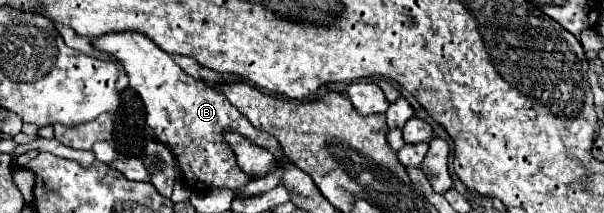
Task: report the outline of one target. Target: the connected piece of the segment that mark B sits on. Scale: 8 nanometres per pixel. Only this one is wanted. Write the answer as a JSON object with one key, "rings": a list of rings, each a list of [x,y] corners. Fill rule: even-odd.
{"rings":[[[131,30],[109,32],[97,36],[95,40],[91,40],[91,44],[95,50],[109,54],[123,66],[125,74],[129,76],[129,86],[141,96],[145,104],[147,124],[153,128],[157,140],[169,146],[175,154],[187,186],[191,182],[193,188],[241,188],[249,182],[249,178],[239,172],[231,148],[227,148],[227,144],[223,144],[223,136],[219,136],[219,132],[225,132],[225,128],[231,128],[243,138],[269,148],[269,152],[281,158],[283,152],[273,136],[267,136],[267,132],[259,132],[257,128],[253,128],[249,120],[245,120],[245,116],[235,106],[231,106],[229,100],[225,100],[223,94],[219,94],[213,86],[185,74],[171,60],[171,56],[145,34]]]}

